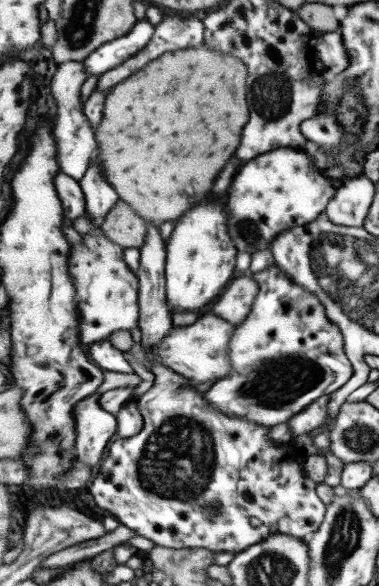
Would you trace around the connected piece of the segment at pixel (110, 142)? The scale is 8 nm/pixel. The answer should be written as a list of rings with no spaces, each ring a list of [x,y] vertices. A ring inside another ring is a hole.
[[[189,47],[189,49],[183,49],[183,51],[169,51],[169,53],[161,55],[159,59],[151,61],[137,75],[133,75],[127,81],[119,83],[115,87],[115,91],[107,97],[107,107],[104,109],[105,117],[103,117],[103,123],[99,127],[99,133],[96,133],[99,143],[101,143],[101,157],[99,159],[105,163],[105,171],[109,171],[109,183],[113,183],[113,187],[117,187],[117,191],[121,191],[121,200],[133,203],[135,211],[139,215],[144,216],[147,222],[160,226],[166,221],[177,221],[195,203],[201,202],[201,195],[205,195],[205,193],[209,193],[213,189],[219,173],[223,171],[223,167],[227,165],[227,161],[233,157],[233,153],[241,145],[243,127],[249,121],[249,105],[247,105],[247,89],[245,89],[245,83],[248,82],[248,75],[248,65],[239,59],[239,57],[223,55],[223,53],[205,49],[205,47],[197,47],[197,49]]]

